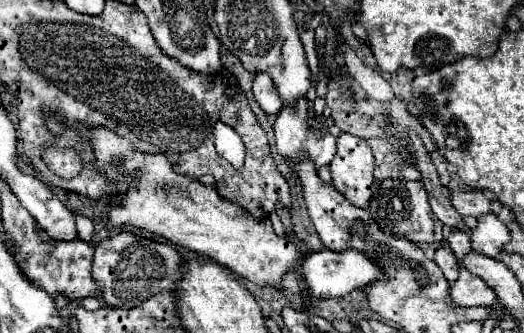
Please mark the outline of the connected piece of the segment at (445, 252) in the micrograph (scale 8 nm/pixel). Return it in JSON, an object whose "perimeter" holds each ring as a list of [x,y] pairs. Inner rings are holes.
{"perimeter":[[[447,242],[439,244],[439,248],[435,250],[433,260],[435,260],[437,266],[443,270],[443,276],[445,276],[449,282],[453,282],[453,280],[457,278],[457,274],[459,274],[459,270],[457,270],[457,258],[455,258],[455,254],[451,252],[451,248],[449,248]]]}

